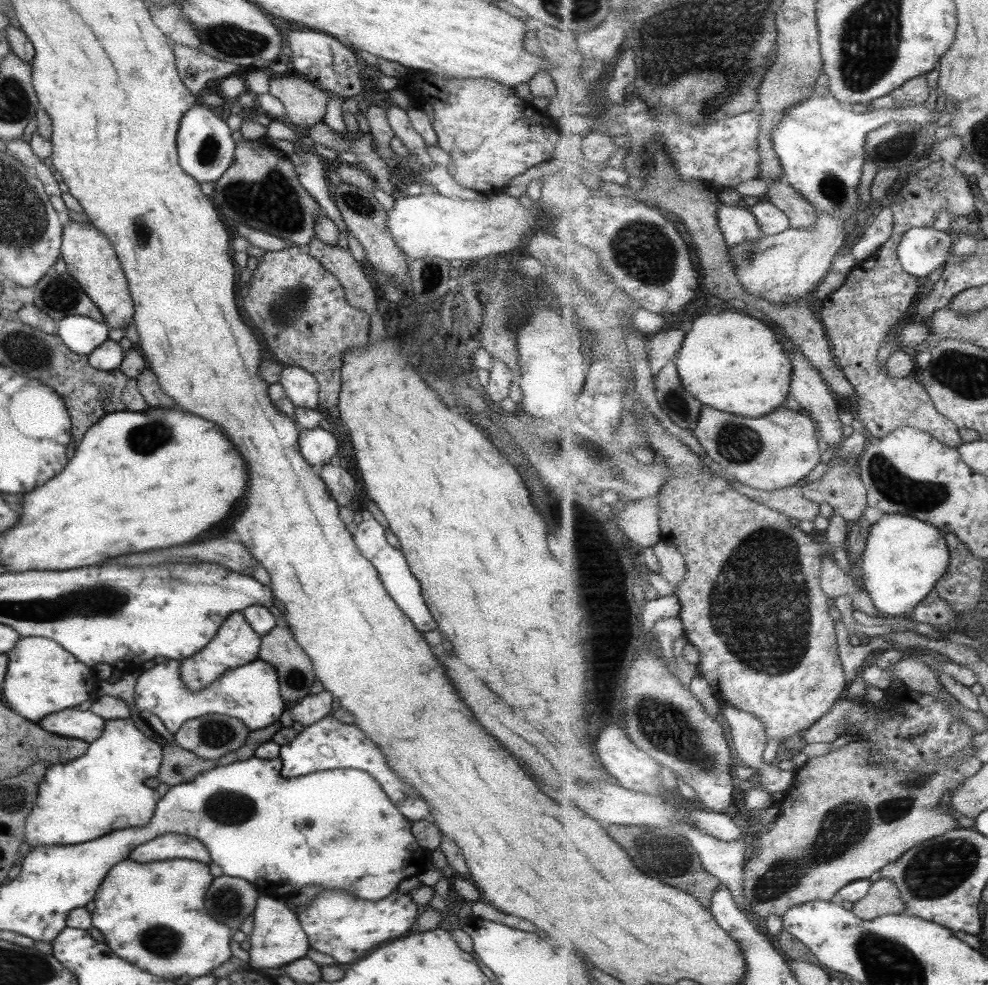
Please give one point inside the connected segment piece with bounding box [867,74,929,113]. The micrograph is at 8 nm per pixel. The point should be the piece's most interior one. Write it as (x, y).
(914, 92)

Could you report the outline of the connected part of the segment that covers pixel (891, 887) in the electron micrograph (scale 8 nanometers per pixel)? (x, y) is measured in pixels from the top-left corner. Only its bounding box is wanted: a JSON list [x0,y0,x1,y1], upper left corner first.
[852,877,907,920]

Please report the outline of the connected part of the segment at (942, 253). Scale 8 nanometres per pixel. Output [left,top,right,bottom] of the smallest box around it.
[898,227,956,278]

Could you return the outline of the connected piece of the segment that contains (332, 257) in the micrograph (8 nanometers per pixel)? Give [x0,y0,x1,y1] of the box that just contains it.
[305,236,376,314]

